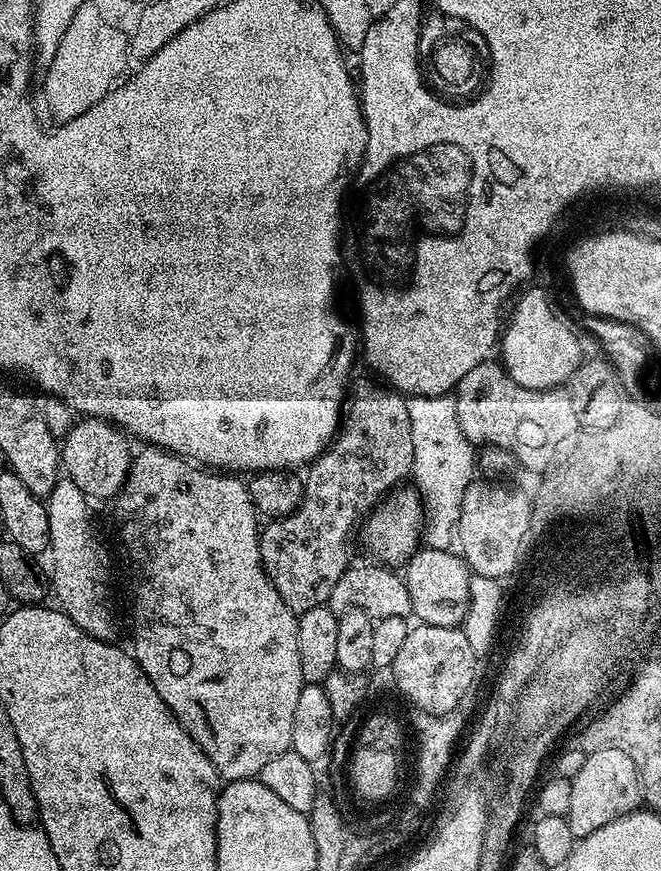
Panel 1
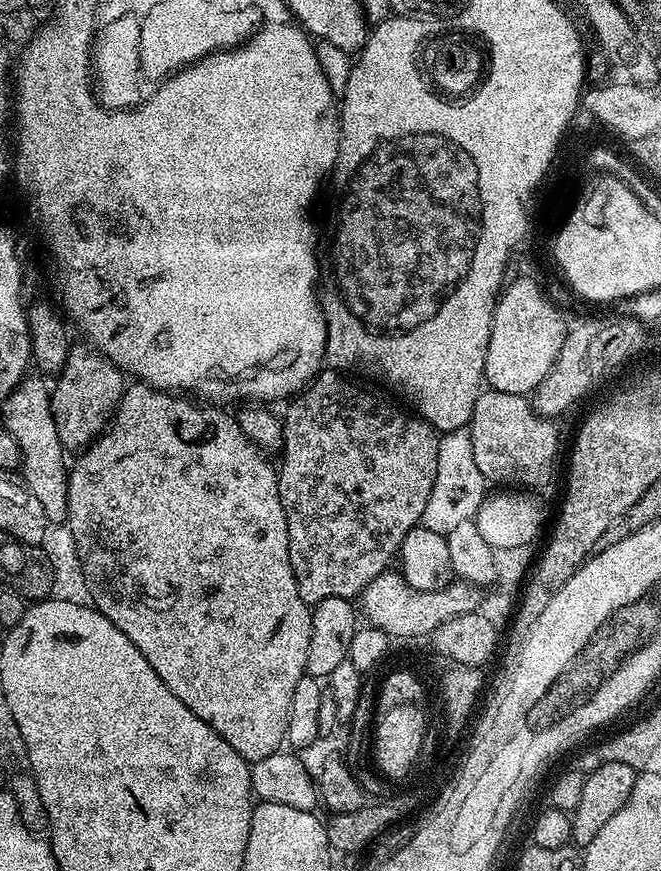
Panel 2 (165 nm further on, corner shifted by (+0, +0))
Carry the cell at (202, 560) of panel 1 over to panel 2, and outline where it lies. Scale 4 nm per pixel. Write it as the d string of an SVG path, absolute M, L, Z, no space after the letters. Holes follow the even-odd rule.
M132 382L125 387L124 397L121 398L119 406L116 407L116 412L112 415L108 427L75 457L75 460L77 459L76 465L73 463L68 473L69 510L66 527L71 536L71 543L75 547L77 558L80 559L80 571L87 595L90 597L91 607L106 618L110 618L110 622L114 622L114 626L118 626L118 630L122 630L122 634L126 634L126 638L130 638L130 642L134 642L134 646L138 646L138 650L142 650L146 662L150 662L150 666L154 666L154 674L158 674L158 678L162 678L162 682L166 682L166 686L170 686L170 694L174 694L174 698L178 698L178 702L182 702L190 710L194 710L194 714L198 714L198 718L202 718L202 722L206 722L206 726L210 726L218 734L222 734L222 738L226 738L226 742L230 742L230 746L234 746L234 750L238 750L241 758L249 762L270 758L270 754L281 751L282 745L285 743L286 726L290 718L290 702L294 698L294 686L298 686L298 682L306 674L306 654L310 650L310 630L312 629L312 608L298 594L298 582L294 578L294 570L290 564L290 538L288 537L286 510L282 506L282 498L278 490L278 472L273 461L271 464L267 458L269 457L256 444L248 440L247 434L239 428L235 415L231 411L228 412L220 406L205 406L184 394L162 392L155 388L149 388L146 384Z

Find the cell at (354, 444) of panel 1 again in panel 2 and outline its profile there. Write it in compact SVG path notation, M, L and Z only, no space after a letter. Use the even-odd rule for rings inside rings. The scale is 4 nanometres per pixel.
M321 370L317 372L316 376L308 383L307 388L303 388L301 392L296 393L291 397L289 406L285 412L282 412L282 421L284 425L284 440L282 445L282 455L280 464L278 460L278 490L280 491L280 497L282 498L282 506L286 510L286 522L288 523L288 537L290 538L290 564L294 570L294 578L298 582L298 594L305 600L309 606L315 606L318 602L322 602L326 598L346 598L352 600L359 597L363 593L366 586L370 586L370 582L374 582L374 578L378 578L378 574L389 571L390 565L388 564L397 559L402 542L406 538L406 534L410 534L410 530L420 524L422 514L426 510L426 502L430 502L430 492L434 490L434 484L436 482L436 475L438 474L438 446L440 445L440 436L435 428L428 423L427 420L421 420L419 415L413 414L411 411L403 412L400 408L395 408L392 404L383 404L378 397L372 392L367 392L364 388L359 388L356 384L351 384L347 380L349 377L340 370Z

